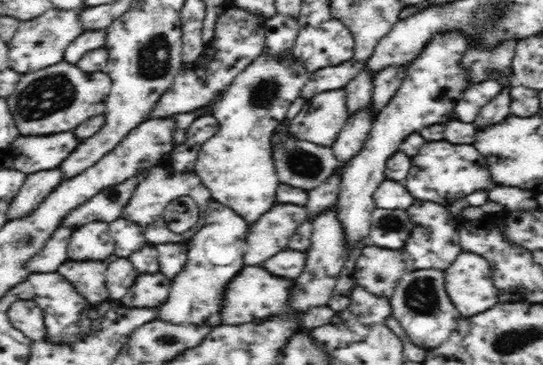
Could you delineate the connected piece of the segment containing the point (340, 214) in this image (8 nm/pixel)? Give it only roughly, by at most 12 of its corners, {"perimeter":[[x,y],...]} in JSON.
{"perimeter":[[461,32],[435,36],[342,164],[335,219],[369,239],[386,161],[414,131],[454,119],[468,89]]}

